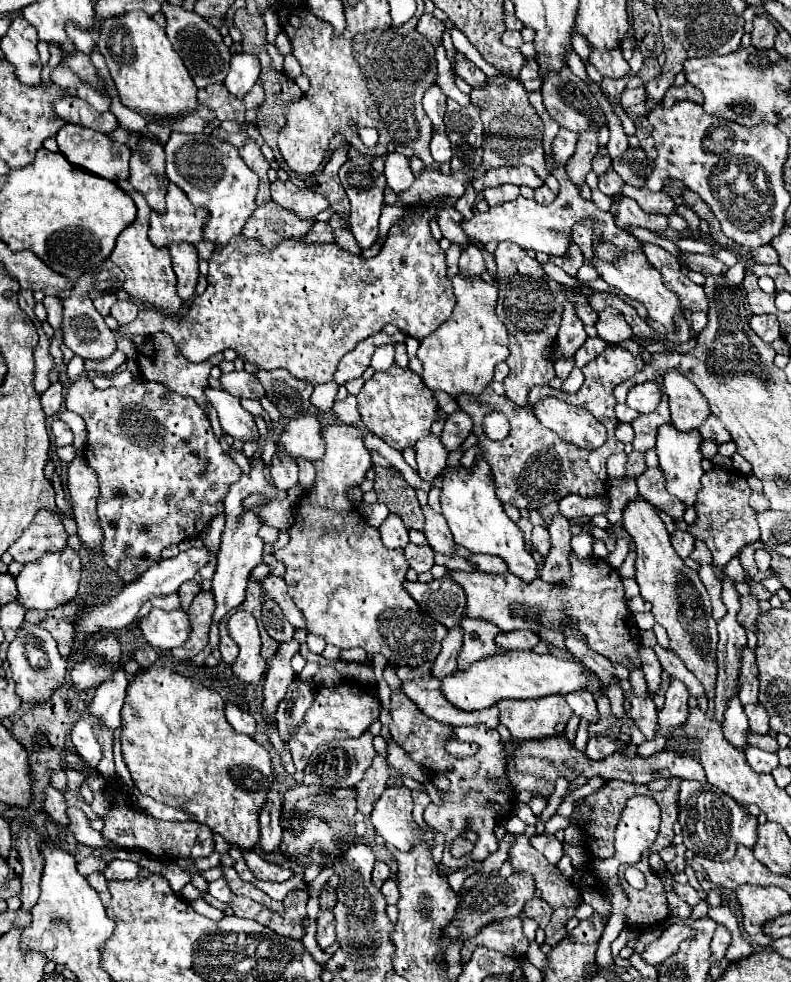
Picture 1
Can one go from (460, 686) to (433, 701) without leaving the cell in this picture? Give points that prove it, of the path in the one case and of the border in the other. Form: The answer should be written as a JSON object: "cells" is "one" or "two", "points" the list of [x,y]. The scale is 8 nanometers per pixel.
{"cells":"two","points":[[440,679],[440,688],[442,689],[443,695],[453,705],[455,705],[456,708],[463,709],[464,712],[486,709],[497,704]]}

